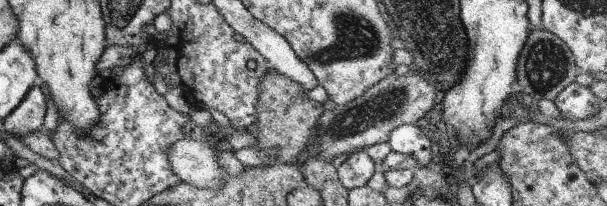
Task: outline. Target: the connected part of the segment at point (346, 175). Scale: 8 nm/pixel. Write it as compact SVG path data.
M366 150L347 155L338 163L338 178L348 190L366 186L375 172L374 162Z

